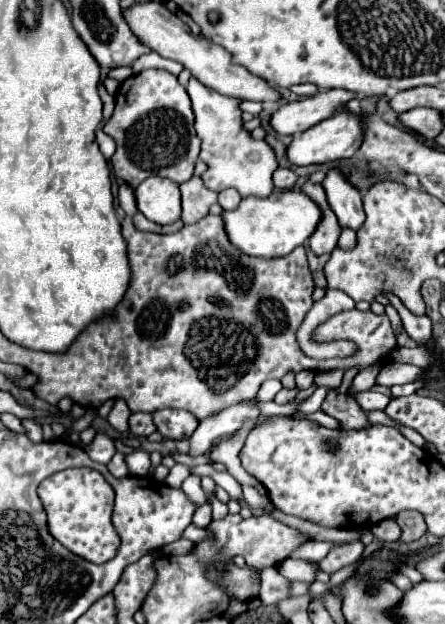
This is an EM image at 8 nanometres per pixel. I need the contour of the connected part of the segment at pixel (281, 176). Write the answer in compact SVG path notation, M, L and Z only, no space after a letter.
M277 169L273 173L273 183L277 189L293 189L297 183L297 175L291 169Z

